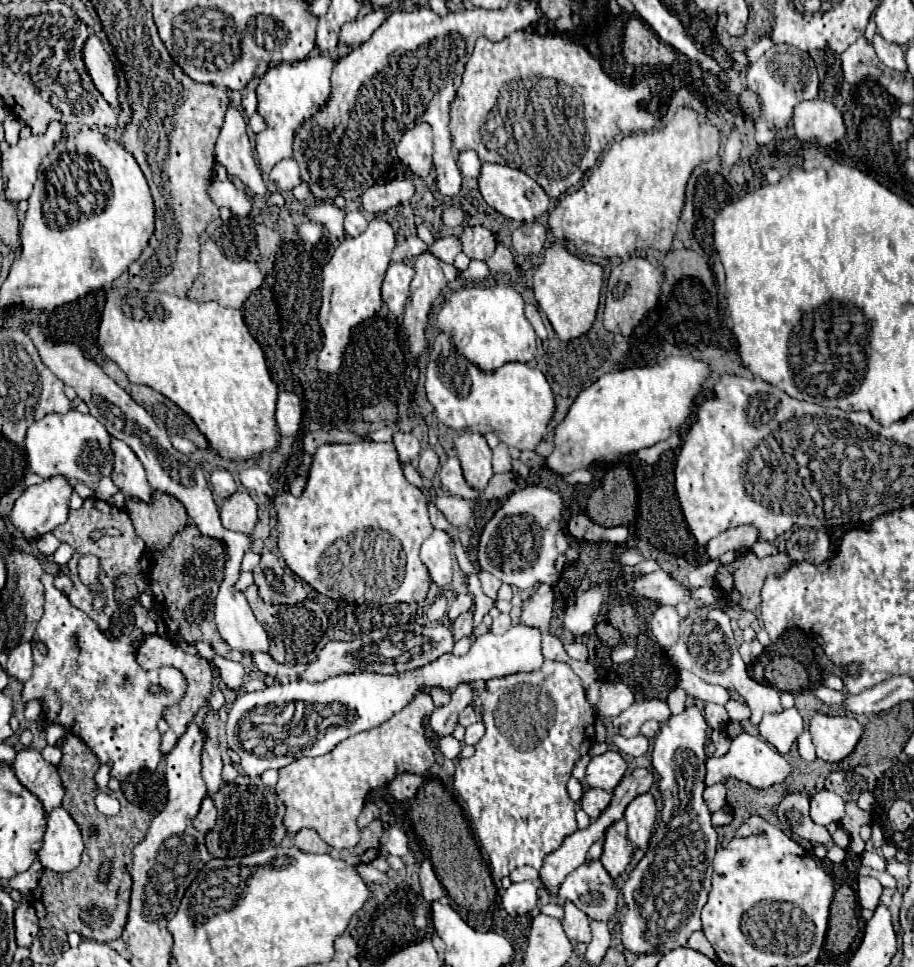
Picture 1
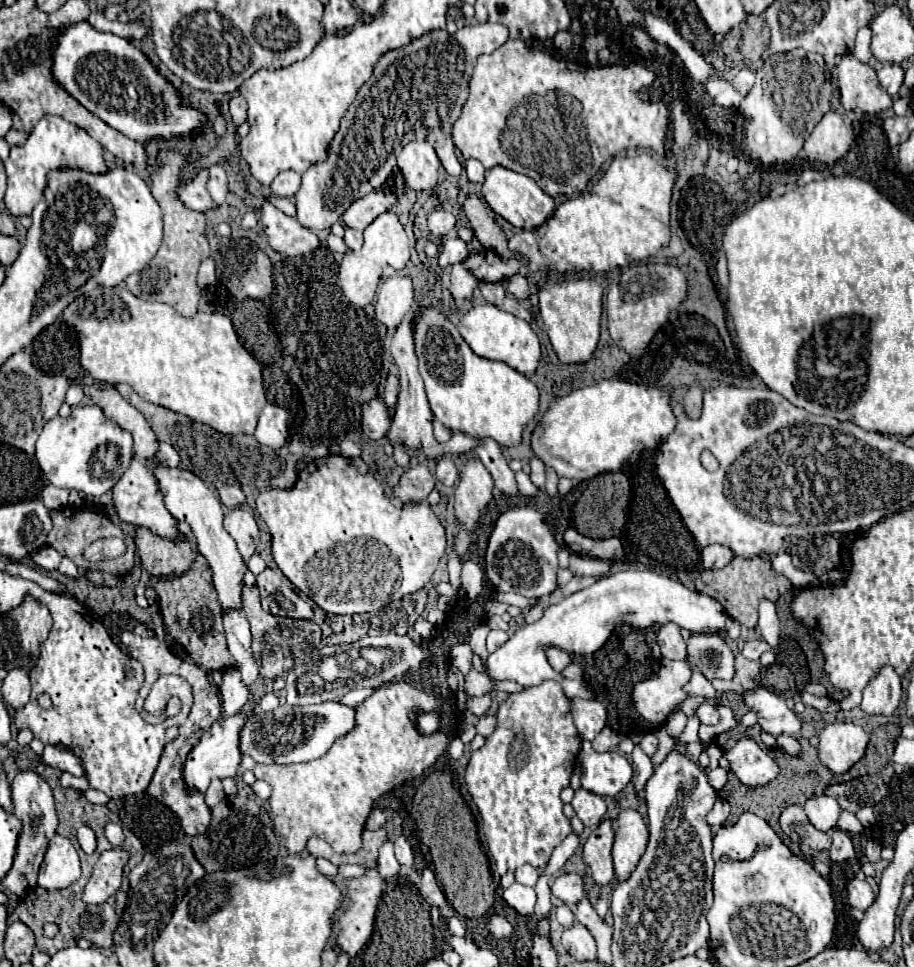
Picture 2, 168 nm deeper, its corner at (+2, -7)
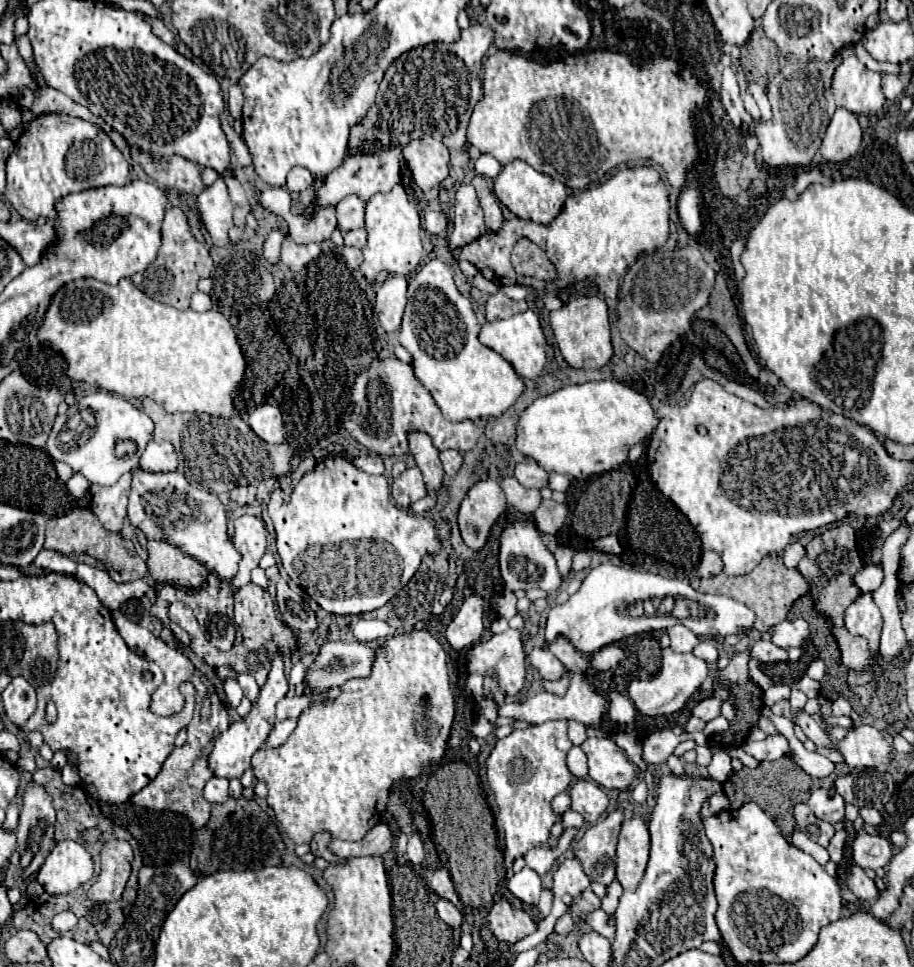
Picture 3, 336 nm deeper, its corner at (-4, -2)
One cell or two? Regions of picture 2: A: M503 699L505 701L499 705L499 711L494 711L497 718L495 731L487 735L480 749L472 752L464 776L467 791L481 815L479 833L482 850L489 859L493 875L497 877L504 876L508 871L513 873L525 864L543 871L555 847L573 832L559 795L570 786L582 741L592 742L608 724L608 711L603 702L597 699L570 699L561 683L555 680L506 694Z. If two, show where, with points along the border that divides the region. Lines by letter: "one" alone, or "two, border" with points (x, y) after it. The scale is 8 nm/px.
A: two, border (571, 699), (571, 717), (579, 736), (583, 740)

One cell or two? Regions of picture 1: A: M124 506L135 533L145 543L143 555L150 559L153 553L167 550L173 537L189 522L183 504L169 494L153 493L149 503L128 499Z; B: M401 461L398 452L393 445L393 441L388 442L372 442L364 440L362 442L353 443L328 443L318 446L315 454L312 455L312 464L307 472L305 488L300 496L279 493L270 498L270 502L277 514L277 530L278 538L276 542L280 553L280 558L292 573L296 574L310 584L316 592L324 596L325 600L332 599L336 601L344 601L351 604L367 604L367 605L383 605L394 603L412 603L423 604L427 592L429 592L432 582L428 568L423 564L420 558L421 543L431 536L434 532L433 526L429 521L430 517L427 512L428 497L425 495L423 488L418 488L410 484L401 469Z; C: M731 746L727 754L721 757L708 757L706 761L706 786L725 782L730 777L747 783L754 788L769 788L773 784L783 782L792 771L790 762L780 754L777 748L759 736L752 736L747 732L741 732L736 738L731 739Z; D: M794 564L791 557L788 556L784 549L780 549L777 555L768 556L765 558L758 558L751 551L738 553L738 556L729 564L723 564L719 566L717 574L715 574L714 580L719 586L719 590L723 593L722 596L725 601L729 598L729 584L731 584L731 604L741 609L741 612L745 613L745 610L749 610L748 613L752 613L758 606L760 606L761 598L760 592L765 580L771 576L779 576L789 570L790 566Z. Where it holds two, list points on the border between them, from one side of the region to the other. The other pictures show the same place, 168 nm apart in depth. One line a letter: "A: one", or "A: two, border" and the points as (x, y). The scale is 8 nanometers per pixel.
A: one
B: one
C: one
D: one

